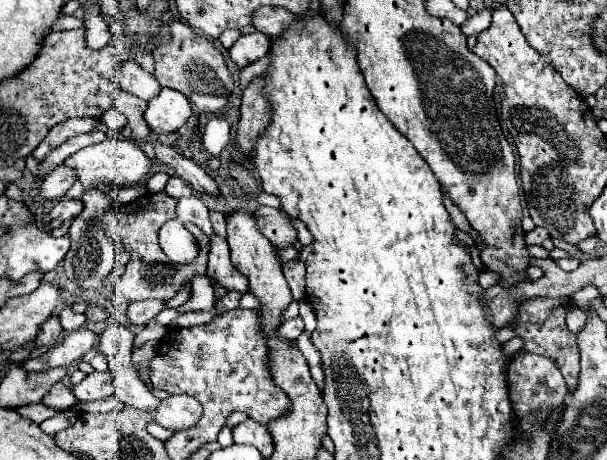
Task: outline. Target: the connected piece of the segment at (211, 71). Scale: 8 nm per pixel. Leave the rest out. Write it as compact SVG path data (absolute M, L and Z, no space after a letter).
M172 21L170 23L170 33L172 41L166 45L160 45L152 57L156 61L154 75L162 87L174 87L176 91L184 93L200 111L206 113L218 113L224 111L228 105L228 95L230 89L234 89L234 79L230 69L226 67L224 55L216 49L216 45L206 39L204 35L198 35L194 29L190 29L182 21Z

